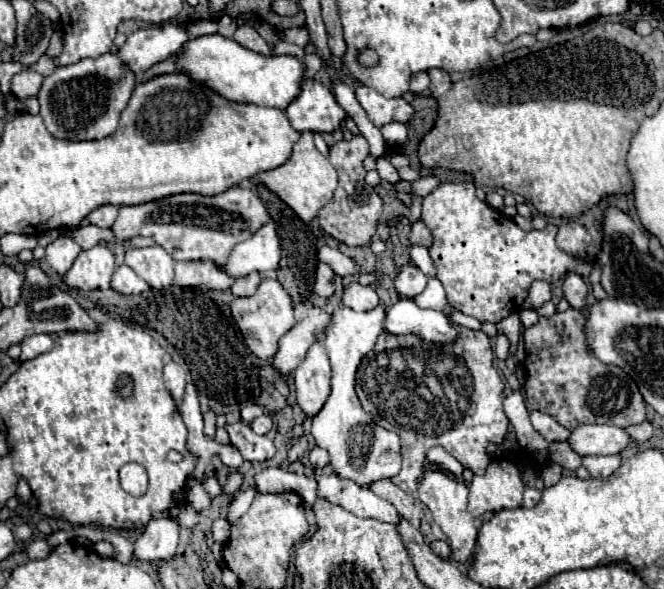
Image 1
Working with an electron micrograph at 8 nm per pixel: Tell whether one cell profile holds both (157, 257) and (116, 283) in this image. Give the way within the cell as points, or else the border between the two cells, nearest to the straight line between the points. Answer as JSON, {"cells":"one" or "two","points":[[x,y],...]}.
{"cells":"two","points":[[122,262],[131,268],[137,276],[143,278],[149,284],[150,289]]}

